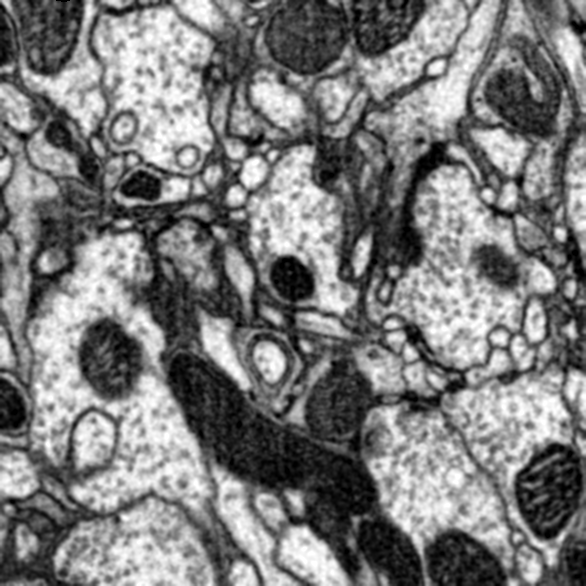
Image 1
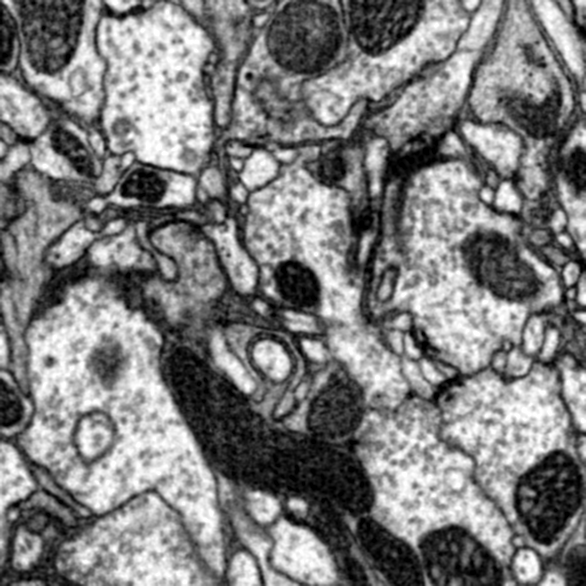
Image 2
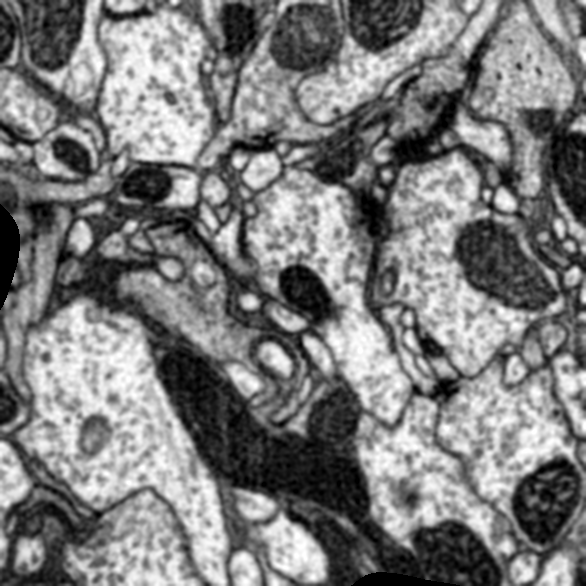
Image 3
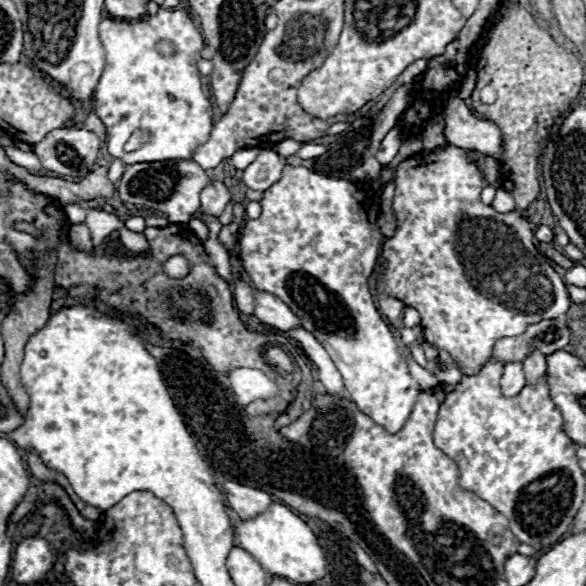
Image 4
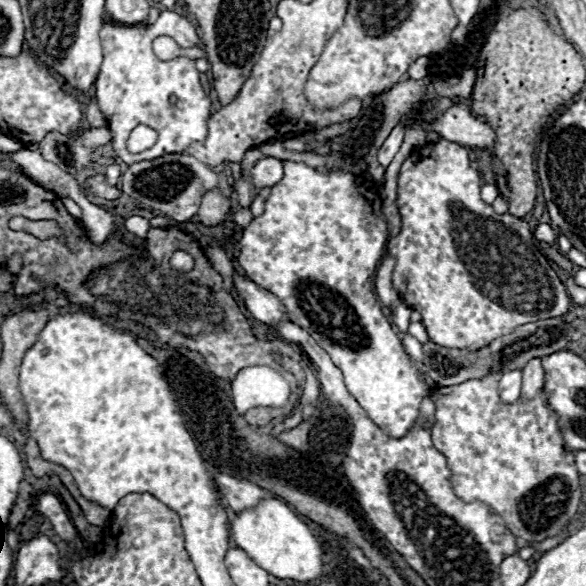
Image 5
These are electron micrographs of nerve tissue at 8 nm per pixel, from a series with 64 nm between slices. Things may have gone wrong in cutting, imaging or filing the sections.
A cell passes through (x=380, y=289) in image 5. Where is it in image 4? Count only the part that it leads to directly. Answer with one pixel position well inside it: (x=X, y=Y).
(x=391, y=307)

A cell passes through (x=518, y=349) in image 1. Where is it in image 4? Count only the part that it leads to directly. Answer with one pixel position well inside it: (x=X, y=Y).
(x=513, y=380)

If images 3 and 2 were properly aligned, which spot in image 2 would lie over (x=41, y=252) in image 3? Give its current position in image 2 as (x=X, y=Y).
(x=41, y=252)

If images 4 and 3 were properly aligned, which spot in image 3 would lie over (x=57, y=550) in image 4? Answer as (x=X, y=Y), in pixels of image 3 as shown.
(x=57, y=550)

